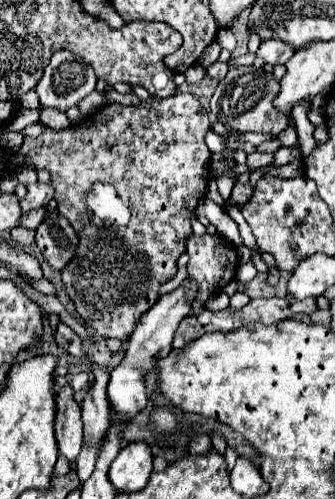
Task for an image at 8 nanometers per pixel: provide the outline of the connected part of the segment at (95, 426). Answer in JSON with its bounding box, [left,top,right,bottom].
[76,366,110,482]

